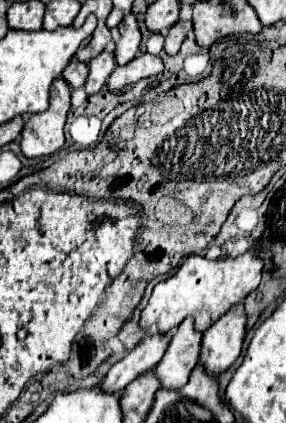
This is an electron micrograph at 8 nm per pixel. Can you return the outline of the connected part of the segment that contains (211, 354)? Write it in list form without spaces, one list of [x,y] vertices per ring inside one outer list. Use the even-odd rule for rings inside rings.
[[[236,304],[228,310],[228,314],[224,314],[204,332],[198,364],[204,366],[210,376],[222,374],[236,362],[242,350],[244,326],[244,304]]]

